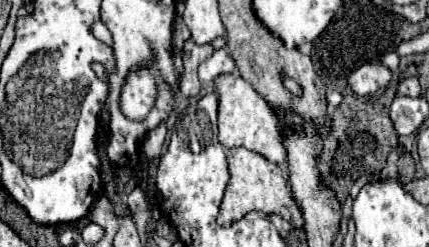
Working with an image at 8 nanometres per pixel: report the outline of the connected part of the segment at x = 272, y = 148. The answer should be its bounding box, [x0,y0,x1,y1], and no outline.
[215,72,287,164]

